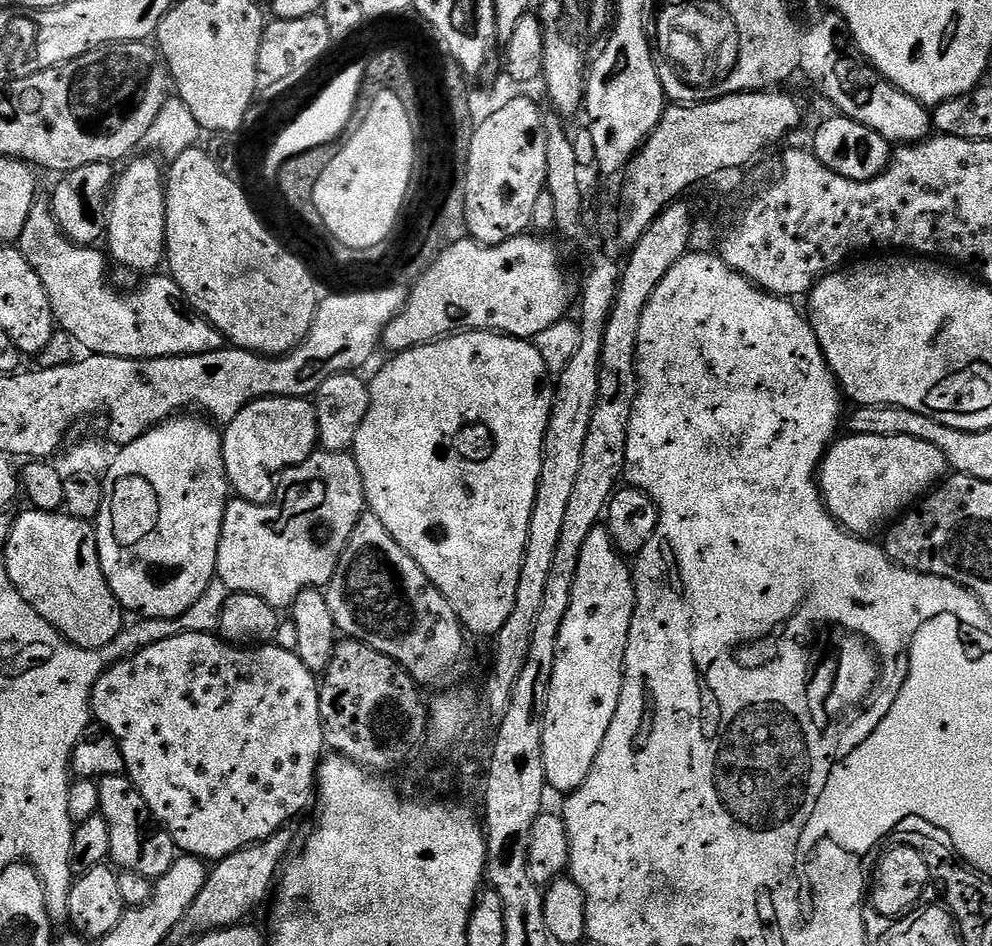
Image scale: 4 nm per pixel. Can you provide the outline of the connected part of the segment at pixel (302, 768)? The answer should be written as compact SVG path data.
M183 632L174 638L154 642L140 652L117 660L100 675L92 691L92 715L95 723L114 734L122 750L124 772L147 802L148 811L172 835L172 841L181 853L197 856L205 862L221 860L251 844L262 844L274 833L287 829L292 816L313 803L316 774L326 752L318 676L306 667L300 656L290 650L282 650L274 642L263 646L237 646L211 632Z

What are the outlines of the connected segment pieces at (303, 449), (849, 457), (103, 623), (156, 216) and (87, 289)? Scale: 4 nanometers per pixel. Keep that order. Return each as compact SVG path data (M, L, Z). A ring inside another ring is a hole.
M275 396L248 404L223 429L224 469L231 491L239 499L269 504L280 473L298 466L317 451L316 409L299 396Z
M845 435L837 439L825 452L818 473L820 495L829 514L840 524L840 527L861 538L871 537L880 527L891 525L905 510L913 507L921 498L928 495L945 479L948 467L942 450L930 446L930 442L922 442L909 436L894 438L878 438L877 436Z
M63 510L27 511L13 519L10 538L2 550L10 582L64 639L79 648L105 648L125 627L126 612L104 577L95 527Z
M140 155L129 159L123 165L123 167L125 166L124 173L121 176L119 173L115 177L106 217L106 241L108 240L106 252L115 267L117 264L118 267L125 268L128 272L152 274L159 269L156 268L159 264L161 267L166 256L164 246L166 172L163 167L160 169L161 161L155 155Z
M47 199L33 203L18 247L46 289L57 327L79 347L81 344L85 353L157 360L167 356L210 354L225 347L226 341L219 330L195 312L171 275L149 275L145 284L129 292L108 288L109 257L101 249L100 253L99 247L73 244L61 230Z

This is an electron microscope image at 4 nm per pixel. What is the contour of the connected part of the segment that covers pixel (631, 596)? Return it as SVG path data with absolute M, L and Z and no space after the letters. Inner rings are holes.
M597 526L582 542L582 554L578 558L578 570L574 574L574 590L570 594L570 610L566 610L566 619L562 621L562 630L558 630L558 658L554 658L554 678L550 678L550 698L546 702L544 729L542 730L542 766L546 766L547 787L561 794L578 790L582 782L586 782L586 774L590 774L590 766L594 766L594 758L598 758L598 750L602 746L602 738L606 738L606 730L610 730L610 722L614 722L614 714L618 710L618 698L622 694L624 681L624 655L630 634L630 622L636 605L636 582L629 561L621 556L612 542L607 527Z

